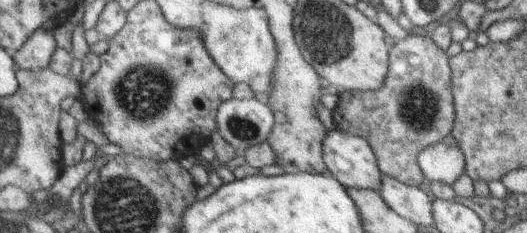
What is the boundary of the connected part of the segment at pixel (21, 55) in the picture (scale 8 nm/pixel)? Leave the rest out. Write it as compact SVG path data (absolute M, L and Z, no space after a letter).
M39 29L30 40L16 52L16 65L25 70L48 68L54 50L57 48L54 33L51 30Z

